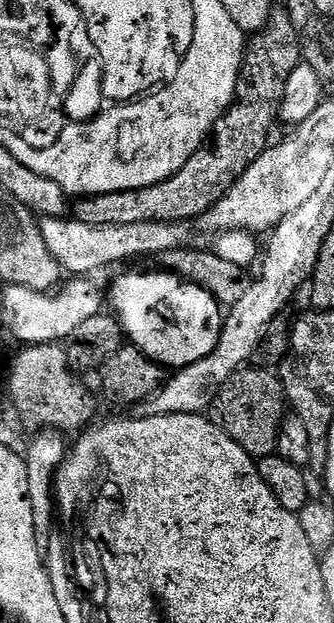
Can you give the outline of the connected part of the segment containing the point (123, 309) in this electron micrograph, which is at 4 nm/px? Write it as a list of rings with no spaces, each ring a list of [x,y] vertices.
[[[153,269],[130,270],[111,284],[110,294],[108,290],[108,306],[121,324],[123,335],[166,368],[181,368],[203,360],[220,340],[223,307],[189,278]]]

